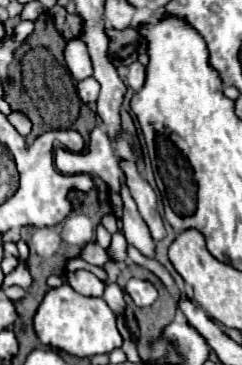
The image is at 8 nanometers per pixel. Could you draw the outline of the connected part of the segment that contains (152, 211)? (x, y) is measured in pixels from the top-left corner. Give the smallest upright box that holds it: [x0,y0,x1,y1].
[120,162,166,242]

